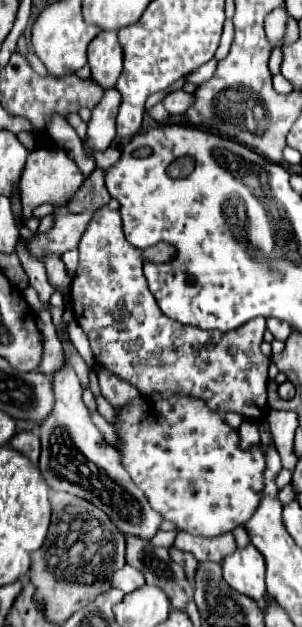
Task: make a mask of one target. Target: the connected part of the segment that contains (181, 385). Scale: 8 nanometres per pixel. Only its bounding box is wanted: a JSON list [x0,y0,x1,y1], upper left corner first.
[71,207,269,421]

